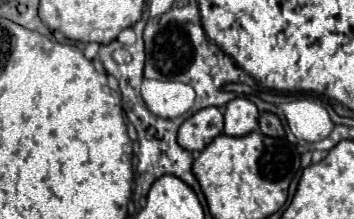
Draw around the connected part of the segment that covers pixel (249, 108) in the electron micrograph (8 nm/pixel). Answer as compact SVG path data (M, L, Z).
M238 97L224 107L224 133L226 135L248 135L258 129L258 109L252 101Z

